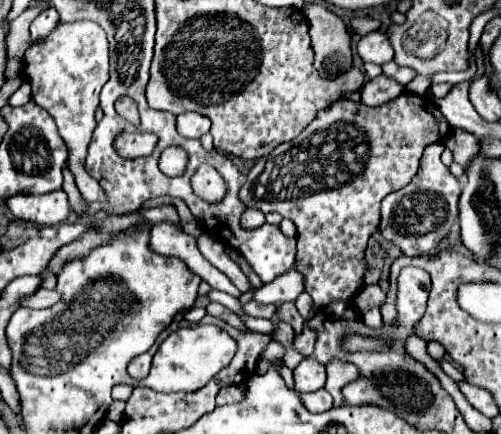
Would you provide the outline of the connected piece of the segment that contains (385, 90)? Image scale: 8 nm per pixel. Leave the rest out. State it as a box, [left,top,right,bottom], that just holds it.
[362,74,404,106]

